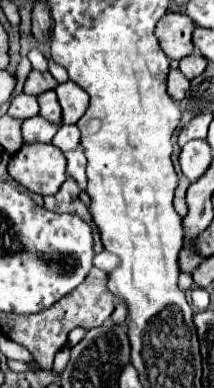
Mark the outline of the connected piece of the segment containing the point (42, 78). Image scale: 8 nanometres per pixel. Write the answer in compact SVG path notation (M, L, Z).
M32 70L26 78L26 84L24 84L24 92L32 94L32 96L38 96L46 90L52 90L56 88L58 82L54 80L54 76L50 72L38 72L38 70Z

